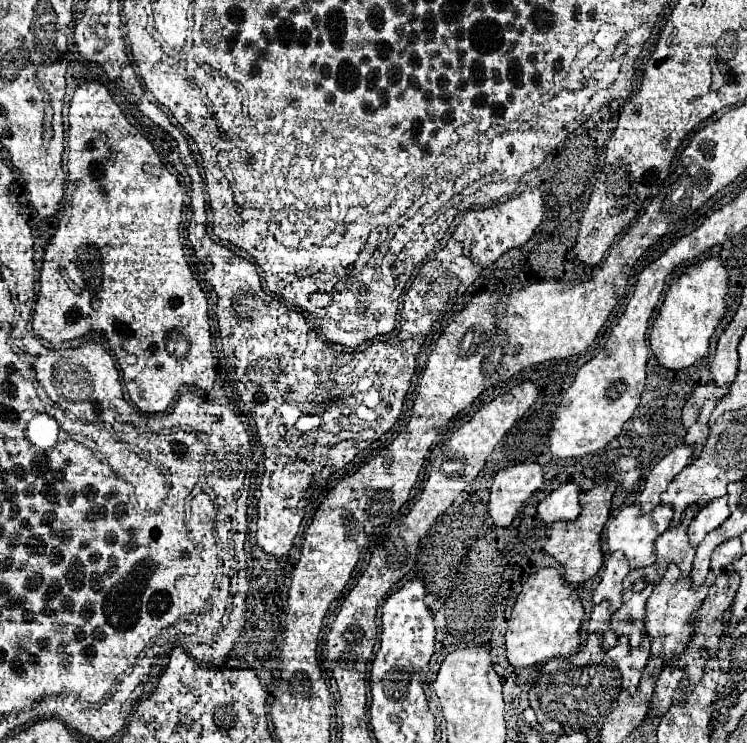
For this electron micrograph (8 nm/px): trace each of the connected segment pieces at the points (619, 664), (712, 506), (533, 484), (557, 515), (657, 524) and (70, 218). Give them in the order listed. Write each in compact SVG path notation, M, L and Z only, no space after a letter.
M621 636L618 643L609 649L607 654L622 674L622 688L634 694L638 680L642 676L642 670L650 658L650 640L644 636L640 646L636 650L631 650L628 637Z
M726 496L724 498L716 498L710 504L706 504L698 512L698 516L692 520L692 524L688 526L690 544L698 546L706 538L706 534L710 534L714 528L718 528L728 516L730 516L730 510L728 510Z
M518 462L514 466L508 466L500 472L496 472L494 476L494 484L490 486L490 498L492 502L488 504L492 508L492 512L506 512L506 526L512 524L512 518L516 516L518 508L536 492L540 490L544 484L544 476L542 476L542 466L536 462Z
M568 482L558 486L552 494L548 494L540 504L538 504L538 518L544 524L554 524L554 522L568 522L576 520L580 514L580 504L578 504L578 484Z
M638 506L622 508L622 512L606 524L606 546L610 552L616 552L616 550L624 552L632 570L650 566L656 558L654 556L654 540L670 528L670 520L672 520L670 506L656 506L652 512L646 512L646 514Z
M132 78L132 80L130 80L128 84L124 84L124 86L126 86L128 92L132 92L132 94L138 98L138 102L140 102L140 104L138 104L138 116L134 116L134 124L130 124L128 118L122 114L122 110L118 108L118 104L112 100L108 88L106 88L104 84L100 84L100 82L96 82L96 80L80 84L78 90L76 90L74 96L72 96L70 110L68 110L69 155L68 150L66 150L66 152L64 152L64 160L62 160L62 164L64 164L62 168L64 168L64 174L66 174L66 186L64 186L62 206L60 206L60 210L58 210L56 232L54 232L54 236L52 236L48 248L46 248L46 256L44 256L44 264L42 264L42 272L40 272L40 294L38 294L36 310L34 310L34 332L36 332L38 336L42 336L44 340L74 340L74 338L80 338L80 336L84 336L84 334L88 334L88 332L98 332L98 334L106 336L106 340L108 340L108 344L110 344L110 350L112 350L112 354L116 356L116 360L118 360L118 364L120 364L120 368L122 368L122 374L124 374L124 380L126 380L128 396L132 398L132 402L138 406L140 412L164 412L164 410L170 406L170 402L178 396L178 390L180 390L180 386L184 386L184 384L194 384L194 386L198 386L198 388L202 388L202 390L206 390L206 392L212 390L212 386L214 386L214 382L216 382L216 376L218 376L216 372L220 372L220 368L244 368L244 370L246 370L246 382L244 382L244 380L240 380L240 382L244 384L246 390L408 390L408 386L410 386L408 382L412 380L412 374L414 374L414 350L410 350L410 348L404 346L402 342L394 342L394 340L390 338L390 340L374 342L374 344L368 346L364 352L352 352L352 354L348 354L348 352L338 352L338 350L336 350L334 346L330 346L324 338L320 338L320 334L318 334L318 332L310 326L310 322L304 318L302 310L294 308L290 302L278 298L276 294L268 294L268 292L262 290L260 274L256 272L256 266L254 266L254 264L250 264L248 260L236 256L232 250L228 250L226 246L220 246L218 242L214 242L214 240L210 238L210 234L208 234L208 218L206 218L206 216L208 216L208 212L206 212L206 198L204 198L204 192L202 192L202 190L204 190L202 186L206 186L206 182L204 182L204 176L202 176L202 166L200 166L200 162L198 162L196 156L194 156L194 150L190 148L190 144L188 144L186 136L180 132L180 128L174 126L174 124L170 122L168 114L166 114L164 110L160 110L156 104L152 104L152 102L146 100L146 94L144 94L144 90L142 90L138 78Z

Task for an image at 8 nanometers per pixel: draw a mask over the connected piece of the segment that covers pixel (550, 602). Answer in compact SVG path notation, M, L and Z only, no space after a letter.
M538 570L532 574L516 598L506 630L506 654L514 668L524 668L550 658L568 658L580 648L580 622L584 608L578 594L558 570Z

